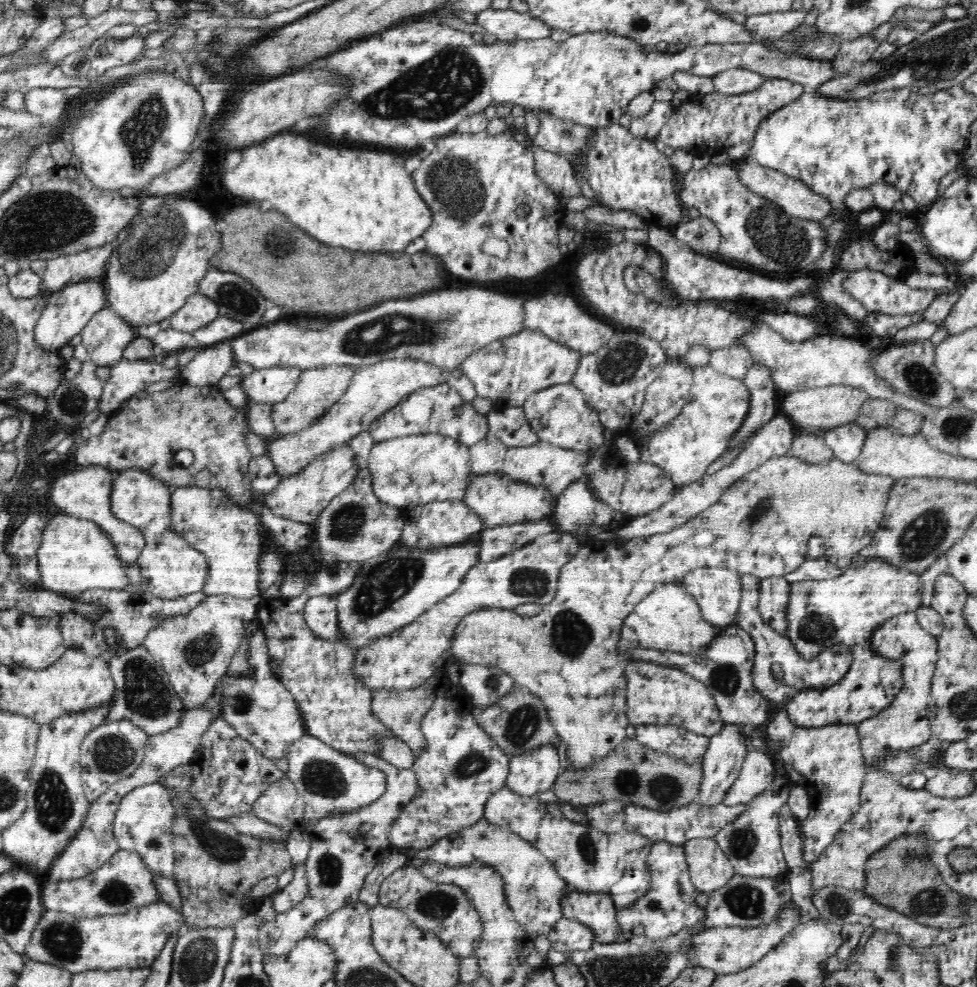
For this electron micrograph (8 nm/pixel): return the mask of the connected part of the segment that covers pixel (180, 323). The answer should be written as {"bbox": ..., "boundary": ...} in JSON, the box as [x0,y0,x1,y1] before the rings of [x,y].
{"bbox":[170,293,219,333],"boundary":[[[202,293],[188,296],[186,304],[170,316],[170,328],[193,333],[219,317],[218,305]]]}

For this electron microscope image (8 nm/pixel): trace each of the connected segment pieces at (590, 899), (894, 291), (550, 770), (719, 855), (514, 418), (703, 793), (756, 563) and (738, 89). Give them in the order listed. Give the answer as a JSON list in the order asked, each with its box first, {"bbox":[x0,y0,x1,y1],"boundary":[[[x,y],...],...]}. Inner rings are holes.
[{"bbox":[562,889,620,944],"boundary":[[[570,889],[570,894],[562,897],[562,915],[563,918],[574,920],[588,926],[593,930],[595,943],[612,944],[620,934],[620,925],[616,916],[617,909],[608,894],[587,894],[579,892],[576,889]]]},{"bbox":[842,269,939,316],"boundary":[[[863,269],[852,271],[847,278],[842,281],[842,288],[852,298],[856,298],[862,303],[862,306],[869,312],[880,314],[888,314],[890,316],[906,316],[908,314],[921,314],[930,306],[934,297],[939,295],[939,292],[934,289],[912,289],[904,283],[902,279],[894,279],[874,269]]]},{"bbox":[505,744,561,797],"boundary":[[[544,744],[536,750],[526,752],[526,754],[512,756],[509,760],[509,775],[505,786],[520,796],[537,797],[541,792],[552,789],[561,771],[560,757],[557,750],[552,744]]]},{"bbox":[683,836,735,895],"boundary":[[[714,836],[692,838],[683,847],[690,879],[698,892],[708,895],[718,891],[735,875],[732,863],[718,846]]]},{"bbox":[486,407,539,448],"boundary":[[[522,407],[495,408],[486,416],[490,436],[498,439],[503,448],[534,446],[539,441]]]},{"bbox":[696,724,749,806],"boundary":[[[726,724],[722,732],[710,736],[710,744],[700,762],[703,770],[702,784],[699,790],[699,796],[696,799],[703,806],[716,806],[722,803],[726,792],[734,784],[736,777],[740,774],[742,763],[749,750],[745,743],[744,726],[740,724]]]},{"bbox":[450,454,894,770],"boundary":[[[790,454],[768,460],[762,466],[758,466],[756,470],[748,472],[748,474],[742,476],[742,479],[732,484],[716,504],[712,504],[706,510],[702,510],[698,516],[690,518],[686,524],[682,524],[682,526],[678,526],[678,528],[674,528],[674,530],[670,530],[666,534],[654,534],[652,536],[634,537],[626,540],[617,539],[615,541],[594,540],[592,543],[585,543],[578,550],[578,555],[574,556],[574,559],[570,563],[567,563],[560,569],[560,574],[558,574],[558,588],[556,588],[556,592],[558,593],[554,596],[552,602],[543,605],[542,610],[536,616],[524,617],[513,609],[502,610],[495,608],[483,608],[463,616],[455,628],[455,633],[450,643],[451,654],[458,658],[461,663],[500,667],[504,672],[511,675],[515,680],[515,684],[526,688],[528,692],[538,697],[548,711],[548,716],[554,727],[556,736],[562,737],[564,743],[566,743],[566,755],[568,755],[568,759],[571,762],[570,768],[566,768],[566,770],[587,767],[589,764],[604,758],[617,744],[620,744],[626,738],[626,728],[628,728],[629,719],[627,718],[626,710],[627,701],[625,690],[627,682],[624,668],[626,668],[630,658],[626,654],[619,652],[618,641],[623,620],[634,610],[636,604],[656,588],[656,585],[662,583],[678,583],[688,571],[704,567],[727,568],[739,572],[741,575],[749,574],[758,579],[782,577],[784,574],[788,574],[788,572],[794,572],[796,568],[800,568],[804,562],[807,562],[808,548],[806,544],[808,544],[808,540],[812,539],[812,536],[818,536],[824,541],[826,550],[823,558],[844,570],[852,566],[851,563],[855,554],[862,551],[865,546],[868,546],[872,542],[873,534],[880,528],[885,506],[894,486],[894,478],[887,475],[875,475],[864,472],[856,461],[844,463],[840,460],[833,459],[828,463],[812,465]]]},{"bbox":[711,68,766,95],"boundary":[[[732,68],[711,77],[717,93],[725,95],[746,94],[762,87],[766,78],[757,72],[743,68]]]}]

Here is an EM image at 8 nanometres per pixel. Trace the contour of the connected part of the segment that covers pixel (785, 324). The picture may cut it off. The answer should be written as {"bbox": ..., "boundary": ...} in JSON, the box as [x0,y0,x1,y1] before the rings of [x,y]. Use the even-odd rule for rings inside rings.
{"bbox":[756,312,816,342],"boundary":[[[756,312],[757,321],[764,321],[772,330],[782,335],[784,339],[792,342],[804,342],[816,336],[814,319],[796,313],[762,313]]]}

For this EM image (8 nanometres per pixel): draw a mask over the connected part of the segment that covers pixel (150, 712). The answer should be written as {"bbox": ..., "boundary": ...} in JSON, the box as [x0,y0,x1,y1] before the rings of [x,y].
{"bbox":[104,648,186,736],"boundary":[[[146,648],[130,649],[124,654],[115,654],[108,663],[115,682],[116,700],[114,705],[110,705],[110,712],[104,723],[129,720],[148,736],[164,734],[180,724],[186,708],[168,680],[166,671],[157,664]]]}

